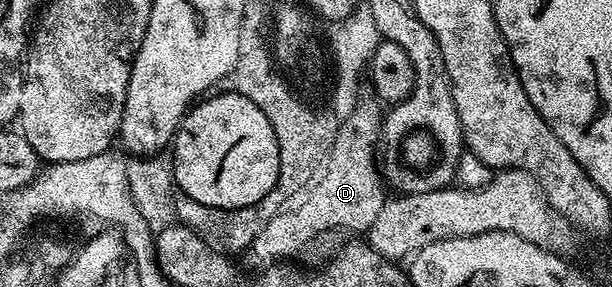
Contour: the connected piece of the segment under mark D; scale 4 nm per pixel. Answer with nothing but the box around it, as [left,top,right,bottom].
[249,99,385,266]

